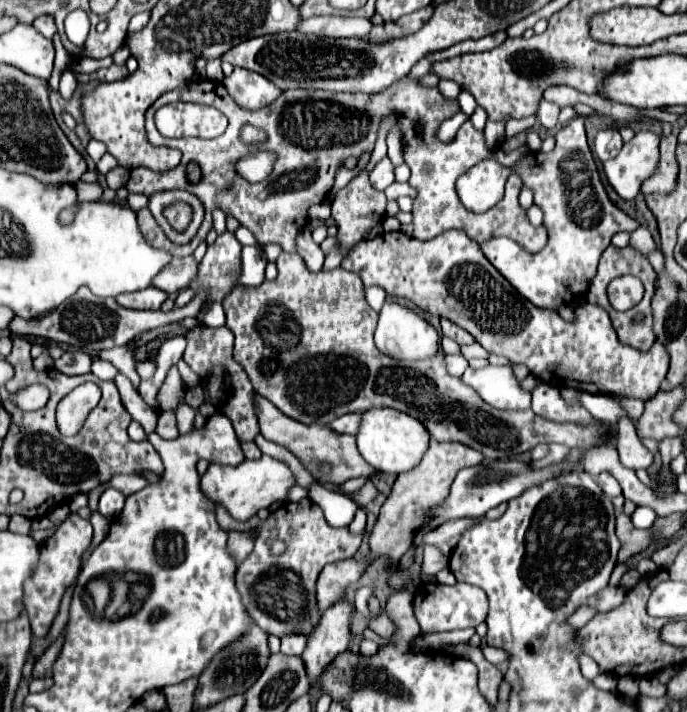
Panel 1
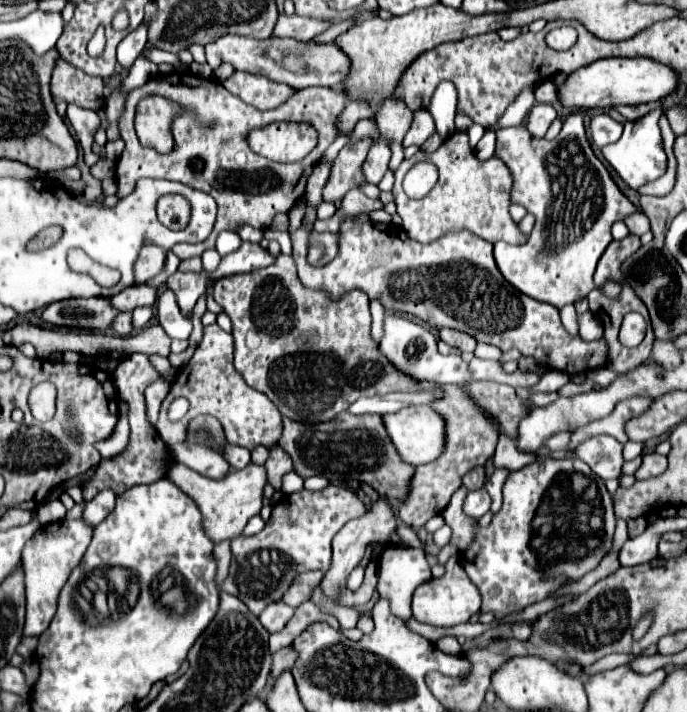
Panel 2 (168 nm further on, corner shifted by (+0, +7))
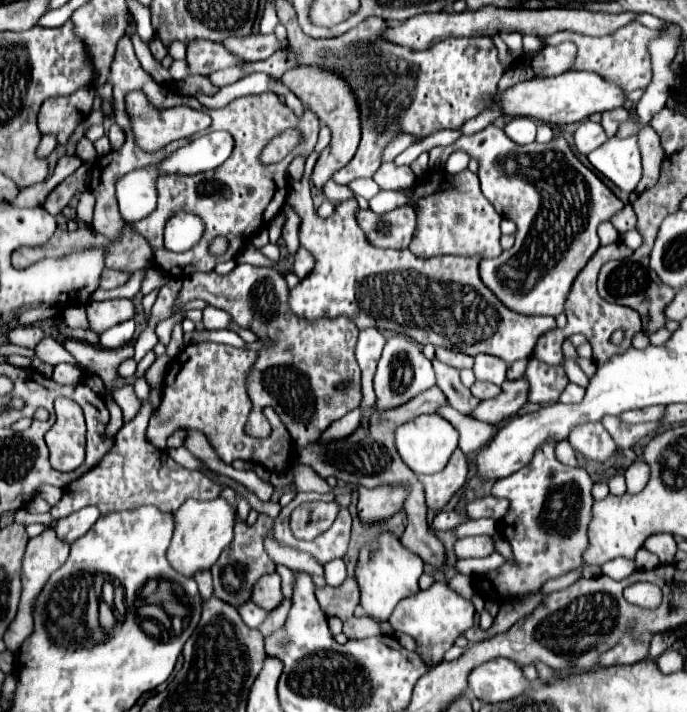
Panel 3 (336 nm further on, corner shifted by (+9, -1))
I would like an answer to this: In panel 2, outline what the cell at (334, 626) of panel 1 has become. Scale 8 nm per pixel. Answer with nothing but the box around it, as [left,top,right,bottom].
[321,497,397,601]

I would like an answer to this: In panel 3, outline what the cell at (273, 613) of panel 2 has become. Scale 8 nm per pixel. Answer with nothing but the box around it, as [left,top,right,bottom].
[238,601,268,629]

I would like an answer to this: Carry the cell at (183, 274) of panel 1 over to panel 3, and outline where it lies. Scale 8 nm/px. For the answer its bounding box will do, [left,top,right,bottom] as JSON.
[100,269,132,289]

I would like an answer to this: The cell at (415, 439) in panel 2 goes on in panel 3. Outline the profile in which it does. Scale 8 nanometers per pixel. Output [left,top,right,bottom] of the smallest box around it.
[394,415,458,475]

